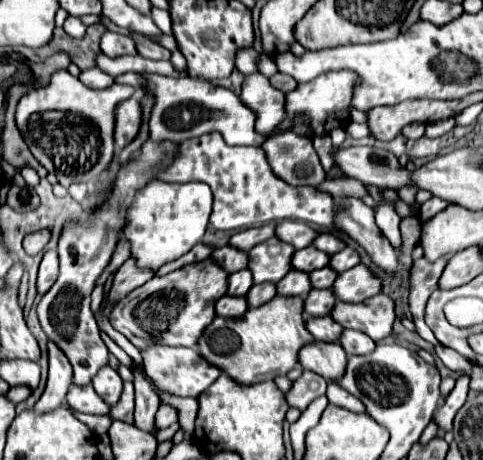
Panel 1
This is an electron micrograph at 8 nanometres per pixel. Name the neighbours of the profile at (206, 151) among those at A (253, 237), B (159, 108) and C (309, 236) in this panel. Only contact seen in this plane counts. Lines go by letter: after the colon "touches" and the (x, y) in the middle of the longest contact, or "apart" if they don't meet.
A: touches (256, 226)
B: touches (223, 139)
C: touches (301, 221)

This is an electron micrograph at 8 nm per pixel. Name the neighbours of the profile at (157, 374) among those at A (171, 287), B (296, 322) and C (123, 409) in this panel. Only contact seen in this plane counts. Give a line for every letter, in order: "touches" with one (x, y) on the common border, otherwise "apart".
A: touches (169, 345)
B: touches (209, 361)
C: apart

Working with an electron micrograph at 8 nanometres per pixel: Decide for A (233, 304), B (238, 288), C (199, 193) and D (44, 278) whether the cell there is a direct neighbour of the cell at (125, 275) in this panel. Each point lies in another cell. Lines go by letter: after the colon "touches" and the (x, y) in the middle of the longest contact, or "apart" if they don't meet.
A: apart
B: apart
C: touches (143, 266)
D: apart

